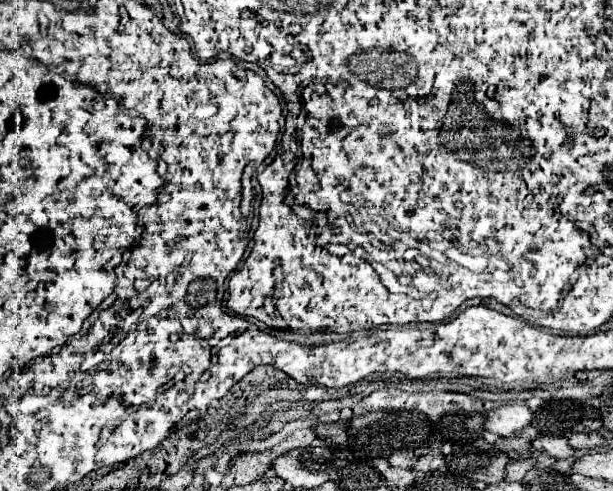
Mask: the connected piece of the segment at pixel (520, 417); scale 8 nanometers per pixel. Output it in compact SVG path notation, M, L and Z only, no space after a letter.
M502 405L494 411L490 411L486 421L486 429L492 433L498 433L500 437L510 437L516 431L522 431L528 427L534 419L534 413L526 405Z

